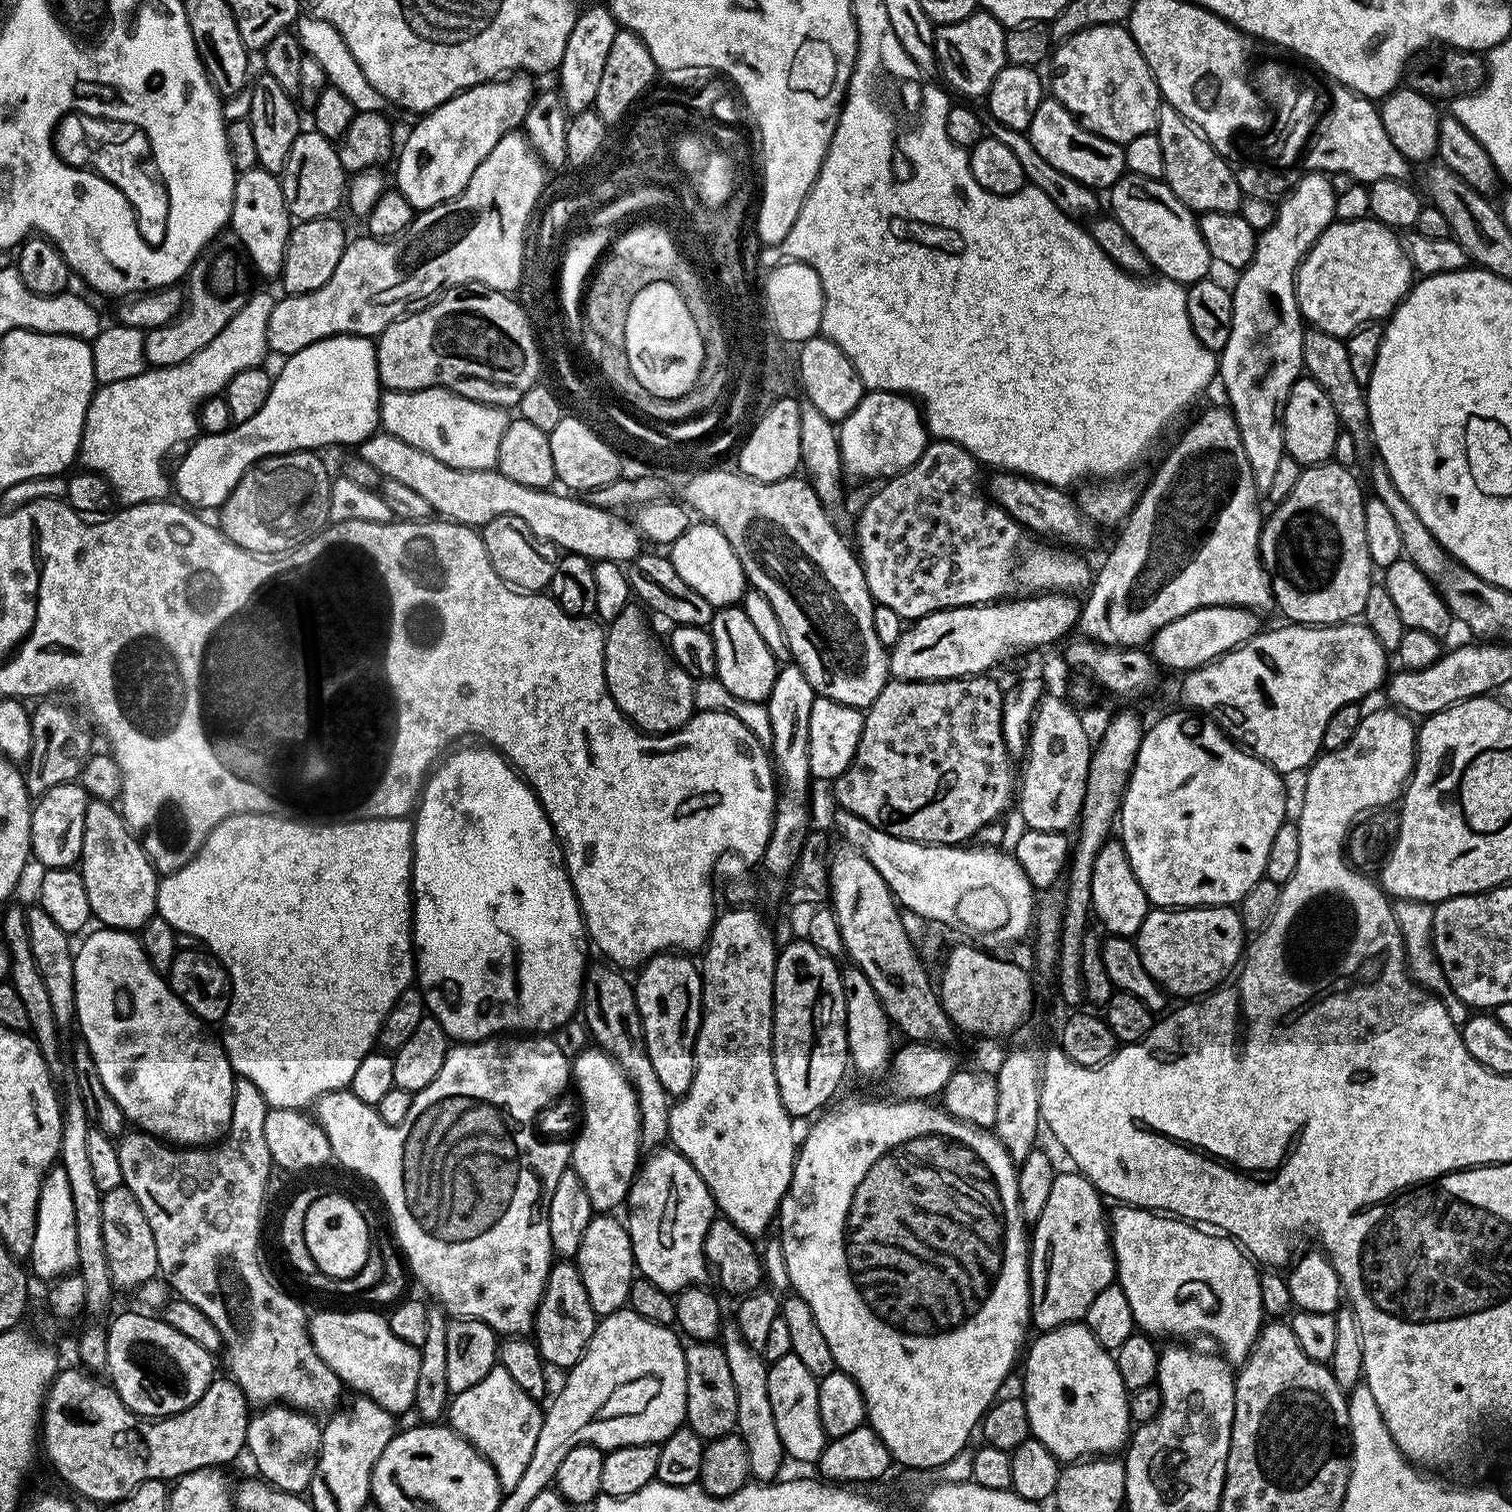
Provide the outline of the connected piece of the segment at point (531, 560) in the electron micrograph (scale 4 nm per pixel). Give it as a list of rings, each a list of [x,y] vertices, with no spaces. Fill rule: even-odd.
[[[499,516],[483,525],[482,535],[486,554],[494,566],[497,577],[504,584],[521,592],[539,593],[547,589],[552,582],[556,569],[558,549],[549,540],[538,538],[534,530],[522,518],[517,516]]]

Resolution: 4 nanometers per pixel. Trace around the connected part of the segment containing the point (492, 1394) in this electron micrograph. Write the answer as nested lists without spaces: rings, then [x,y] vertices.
[[[497,1366],[490,1370],[490,1374],[486,1374],[486,1378],[482,1378],[482,1382],[474,1382],[470,1390],[462,1390],[451,1397],[446,1413],[446,1424],[463,1440],[470,1441],[477,1452],[492,1463],[496,1477],[500,1479],[501,1489],[511,1490],[518,1486],[518,1478],[522,1478],[526,1465],[530,1463],[530,1458],[534,1454],[534,1446],[538,1443],[538,1430],[542,1430],[544,1421],[544,1412],[540,1407],[537,1400],[530,1398],[530,1394],[526,1394],[526,1390],[522,1390],[522,1386],[518,1386],[518,1382],[510,1378],[507,1370]]]

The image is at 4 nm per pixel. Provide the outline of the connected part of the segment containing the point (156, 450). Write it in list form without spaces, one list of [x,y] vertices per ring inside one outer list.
[[[253,291],[246,306],[222,326],[222,331],[198,354],[190,354],[186,362],[178,366],[165,368],[149,367],[138,378],[126,378],[126,382],[101,384],[92,394],[92,401],[86,410],[86,422],[82,426],[82,438],[78,453],[78,464],[81,469],[100,476],[112,489],[115,499],[121,505],[151,504],[153,500],[164,500],[170,492],[170,476],[164,473],[164,459],[171,448],[187,445],[201,435],[200,407],[212,396],[223,393],[225,386],[242,370],[259,368],[270,356],[268,346],[268,323],[270,314],[274,314],[277,297],[268,292]]]

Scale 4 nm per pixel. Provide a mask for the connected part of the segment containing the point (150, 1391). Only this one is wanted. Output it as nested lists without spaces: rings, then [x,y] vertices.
[[[140,1312],[113,1315],[108,1324],[107,1379],[118,1398],[136,1416],[163,1418],[186,1410],[202,1398],[214,1379],[213,1353],[186,1338],[163,1318],[143,1316]]]

